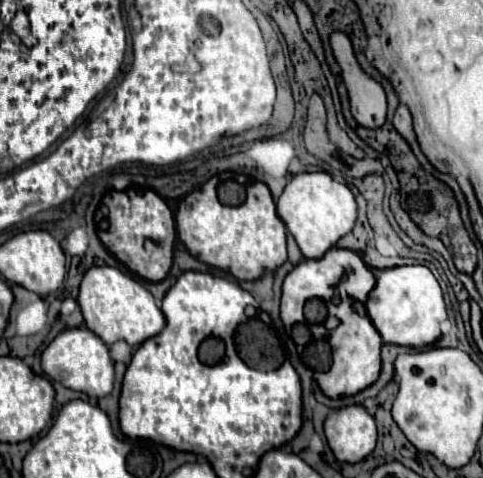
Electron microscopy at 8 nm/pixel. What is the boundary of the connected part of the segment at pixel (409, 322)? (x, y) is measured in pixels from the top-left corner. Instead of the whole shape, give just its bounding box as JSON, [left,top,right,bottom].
[367,265,447,347]

